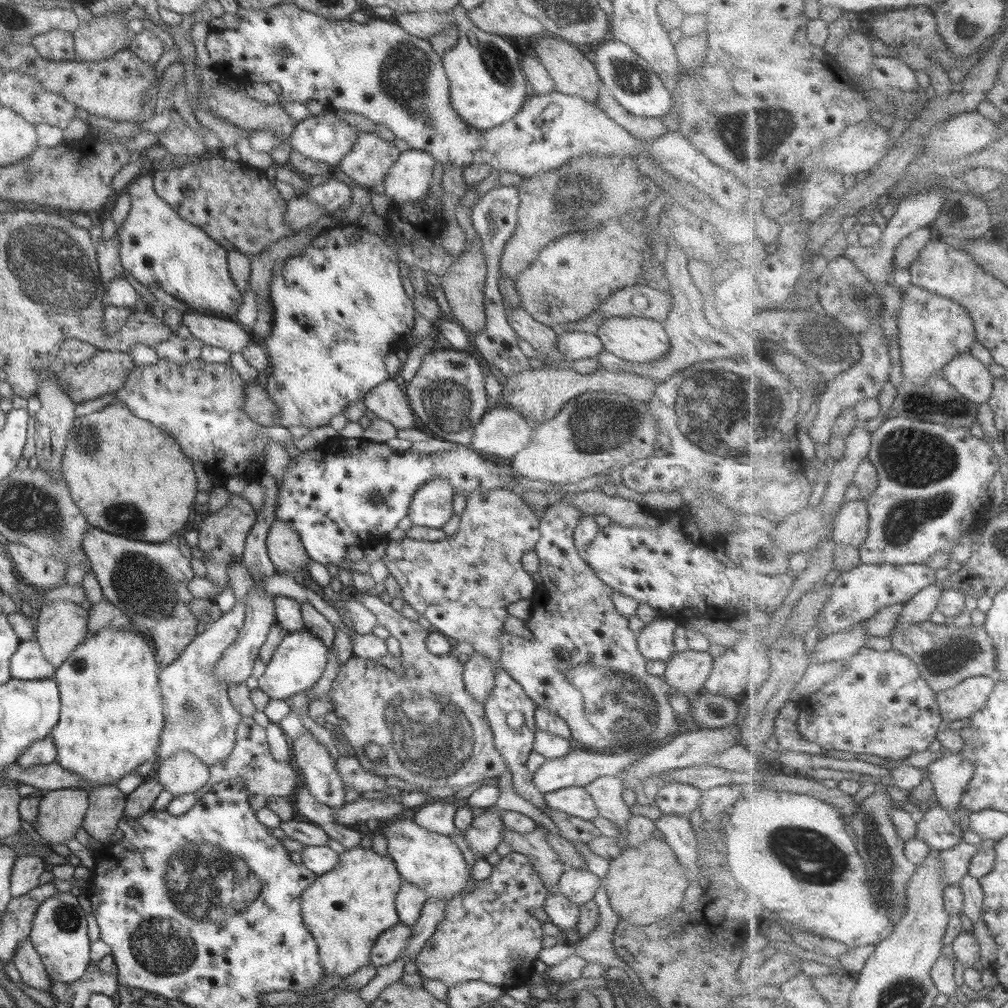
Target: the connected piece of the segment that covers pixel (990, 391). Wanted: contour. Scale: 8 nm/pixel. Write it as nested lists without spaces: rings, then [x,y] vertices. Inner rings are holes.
[[[968,352],[957,356],[943,371],[950,382],[978,405],[990,403],[995,393],[995,377],[990,367]]]

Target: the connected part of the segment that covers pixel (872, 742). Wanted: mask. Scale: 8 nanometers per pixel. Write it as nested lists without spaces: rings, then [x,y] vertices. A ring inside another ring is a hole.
[[[862,648],[860,655],[846,664],[846,671],[840,679],[829,683],[826,687],[834,688],[834,692],[820,692],[810,696],[810,708],[804,708],[800,718],[801,735],[810,742],[820,744],[824,749],[846,750],[875,754],[887,761],[897,761],[916,752],[926,752],[936,740],[939,740],[940,732],[946,726],[943,717],[939,693],[924,676],[920,674],[921,668],[910,658],[895,650],[880,652],[872,648]]]

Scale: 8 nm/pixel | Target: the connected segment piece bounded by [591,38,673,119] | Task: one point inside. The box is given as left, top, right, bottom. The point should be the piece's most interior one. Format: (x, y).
(638, 89)

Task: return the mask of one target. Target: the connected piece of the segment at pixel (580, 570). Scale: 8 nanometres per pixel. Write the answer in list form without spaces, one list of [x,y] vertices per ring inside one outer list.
[[[562,499],[549,505],[539,517],[541,537],[533,551],[539,556],[542,582],[531,599],[531,616],[524,621],[524,626],[534,638],[526,640],[507,634],[502,629],[498,637],[501,643],[498,657],[500,668],[504,668],[524,689],[536,709],[545,706],[565,720],[573,737],[572,747],[602,753],[656,748],[658,742],[664,743],[678,734],[678,714],[669,704],[668,696],[681,692],[664,682],[663,678],[646,672],[648,661],[638,651],[637,634],[630,630],[627,618],[616,610],[611,600],[614,590],[594,574],[574,544],[574,527],[580,515],[584,514],[571,500]]]

